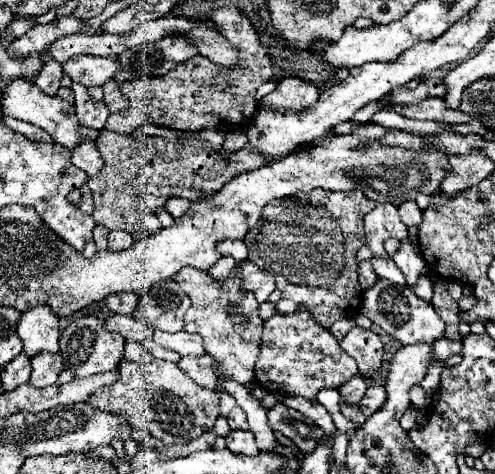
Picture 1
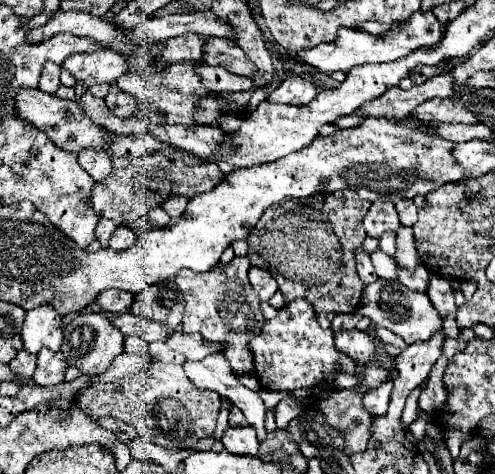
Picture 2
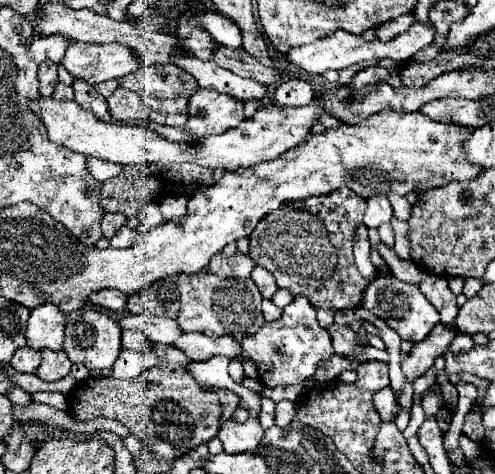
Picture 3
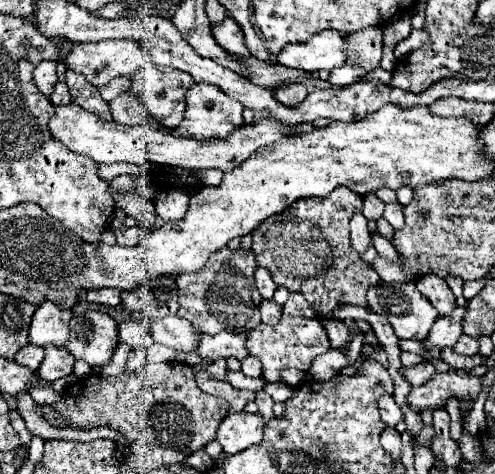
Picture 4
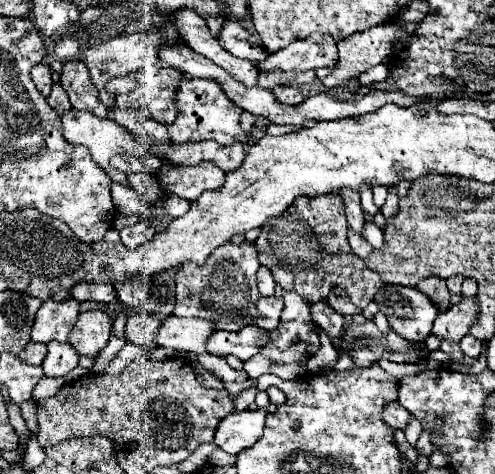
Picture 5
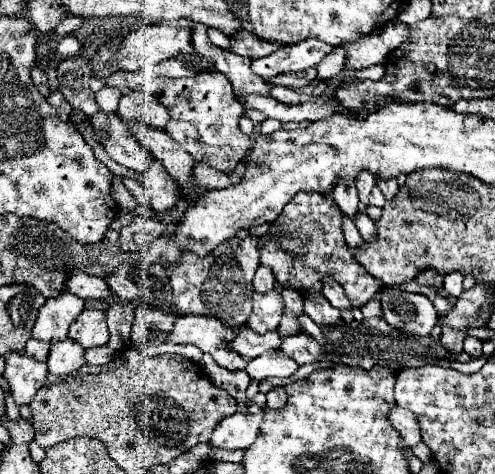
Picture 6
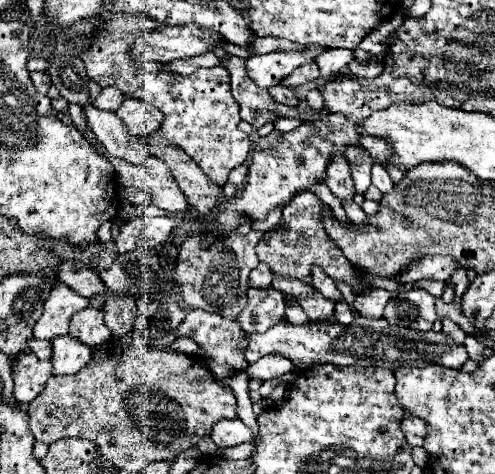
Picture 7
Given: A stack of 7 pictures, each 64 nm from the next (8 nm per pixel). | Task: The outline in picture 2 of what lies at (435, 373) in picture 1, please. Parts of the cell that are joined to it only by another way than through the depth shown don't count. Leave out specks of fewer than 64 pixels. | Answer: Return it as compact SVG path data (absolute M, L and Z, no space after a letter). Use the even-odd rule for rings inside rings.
M426 379L419 387L414 389L406 400L406 404L401 416L401 426L403 429L408 428L410 424L417 418L418 414L418 398L420 391L423 390L428 384Z

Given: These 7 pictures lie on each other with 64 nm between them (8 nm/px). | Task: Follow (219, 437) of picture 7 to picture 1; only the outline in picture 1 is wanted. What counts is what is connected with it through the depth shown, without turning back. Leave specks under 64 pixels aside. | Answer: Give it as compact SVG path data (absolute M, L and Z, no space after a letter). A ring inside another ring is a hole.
M234 430L226 436L228 440L228 450L234 454L244 454L244 456L258 456L260 450L256 448L256 440L254 434L248 430Z

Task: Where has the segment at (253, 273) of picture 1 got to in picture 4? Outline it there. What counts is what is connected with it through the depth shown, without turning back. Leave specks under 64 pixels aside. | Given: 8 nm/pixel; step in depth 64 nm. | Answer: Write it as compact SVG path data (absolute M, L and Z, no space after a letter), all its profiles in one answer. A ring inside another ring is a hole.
M256 268L256 286L262 294L262 298L272 298L276 292L276 284L272 280L272 274L266 268Z

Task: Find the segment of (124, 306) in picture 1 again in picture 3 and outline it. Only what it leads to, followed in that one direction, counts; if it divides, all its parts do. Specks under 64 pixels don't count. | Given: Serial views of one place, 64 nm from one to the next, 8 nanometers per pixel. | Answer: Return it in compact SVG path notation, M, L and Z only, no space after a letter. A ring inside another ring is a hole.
M98 290L98 292L90 294L88 300L92 304L108 308L108 310L124 310L124 306L128 302L128 294L124 294L120 290Z

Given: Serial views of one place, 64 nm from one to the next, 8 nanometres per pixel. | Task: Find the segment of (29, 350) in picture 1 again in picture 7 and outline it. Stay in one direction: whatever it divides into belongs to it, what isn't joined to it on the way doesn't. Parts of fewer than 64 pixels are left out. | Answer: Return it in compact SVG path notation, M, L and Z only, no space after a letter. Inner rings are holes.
M58 284L56 288L52 288L50 298L44 304L44 312L34 326L34 338L52 340L56 336L68 334L70 318L76 312L84 310L86 306L88 306L88 298L76 294L64 284Z

